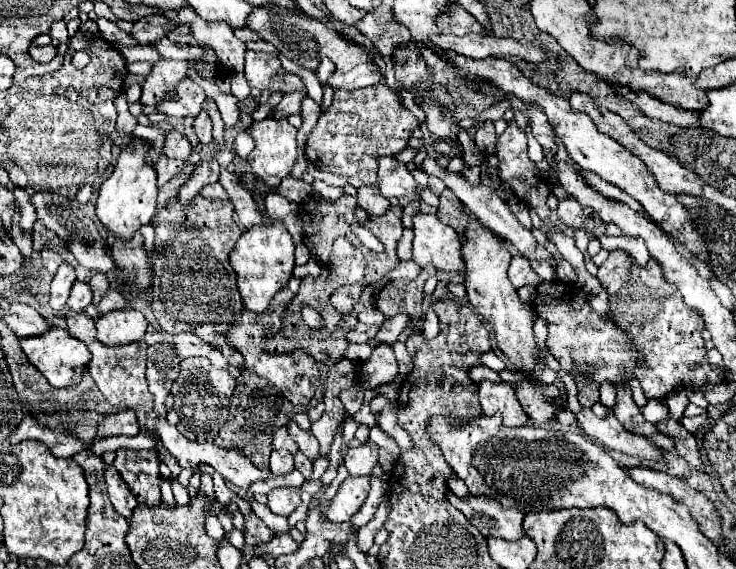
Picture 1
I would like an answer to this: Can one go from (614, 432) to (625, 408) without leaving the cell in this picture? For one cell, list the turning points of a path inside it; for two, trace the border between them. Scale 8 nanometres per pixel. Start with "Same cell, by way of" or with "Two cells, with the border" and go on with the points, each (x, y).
Two cells, with the border (615, 415), (628, 431), (646, 436), (662, 450)

